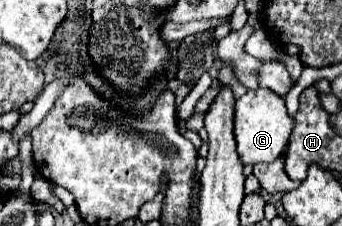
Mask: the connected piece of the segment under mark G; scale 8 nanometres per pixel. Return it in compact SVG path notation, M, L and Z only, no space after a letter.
M254 89L242 95L236 101L236 115L234 115L234 135L236 135L236 149L244 165L254 163L270 163L274 161L284 147L288 145L288 137L292 133L294 119L286 111L284 97L278 93L270 93L270 89Z

